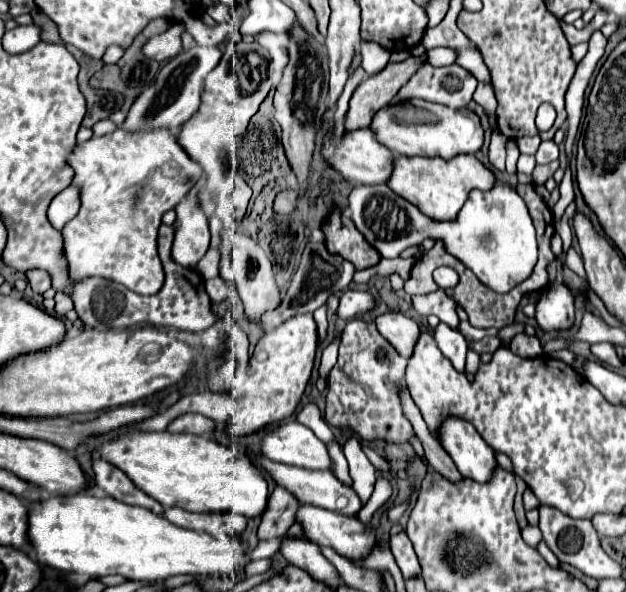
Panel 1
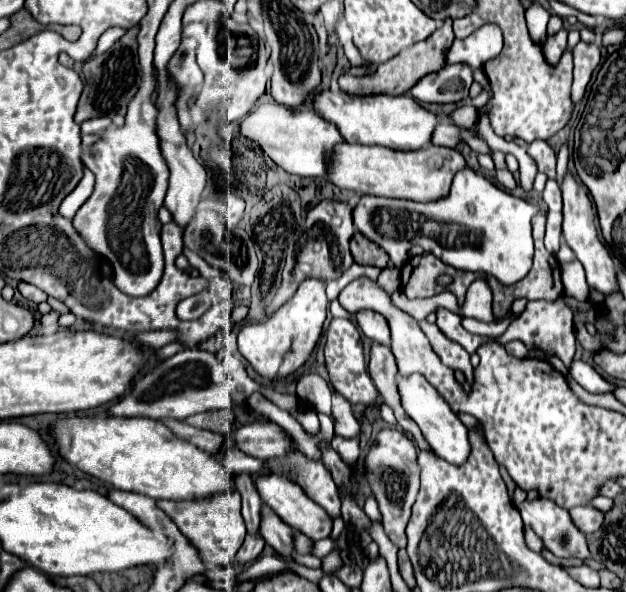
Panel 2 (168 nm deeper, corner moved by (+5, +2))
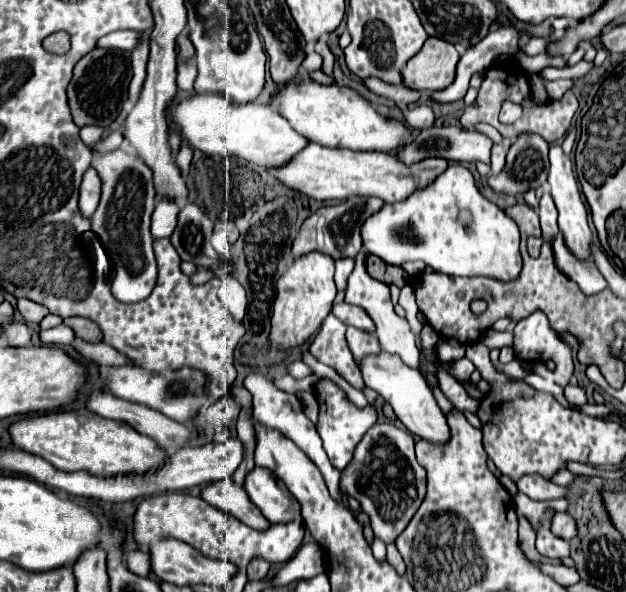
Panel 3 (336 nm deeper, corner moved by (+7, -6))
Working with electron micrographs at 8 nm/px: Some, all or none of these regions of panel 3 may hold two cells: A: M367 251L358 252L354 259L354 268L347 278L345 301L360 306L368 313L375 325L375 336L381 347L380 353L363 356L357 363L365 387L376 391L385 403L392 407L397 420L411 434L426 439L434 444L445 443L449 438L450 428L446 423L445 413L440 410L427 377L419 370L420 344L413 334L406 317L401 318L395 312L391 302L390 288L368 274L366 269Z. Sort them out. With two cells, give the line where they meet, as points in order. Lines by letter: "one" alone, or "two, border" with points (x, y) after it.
A: two, border (381, 350), (384, 349), (395, 354), (404, 363), (418, 368)

